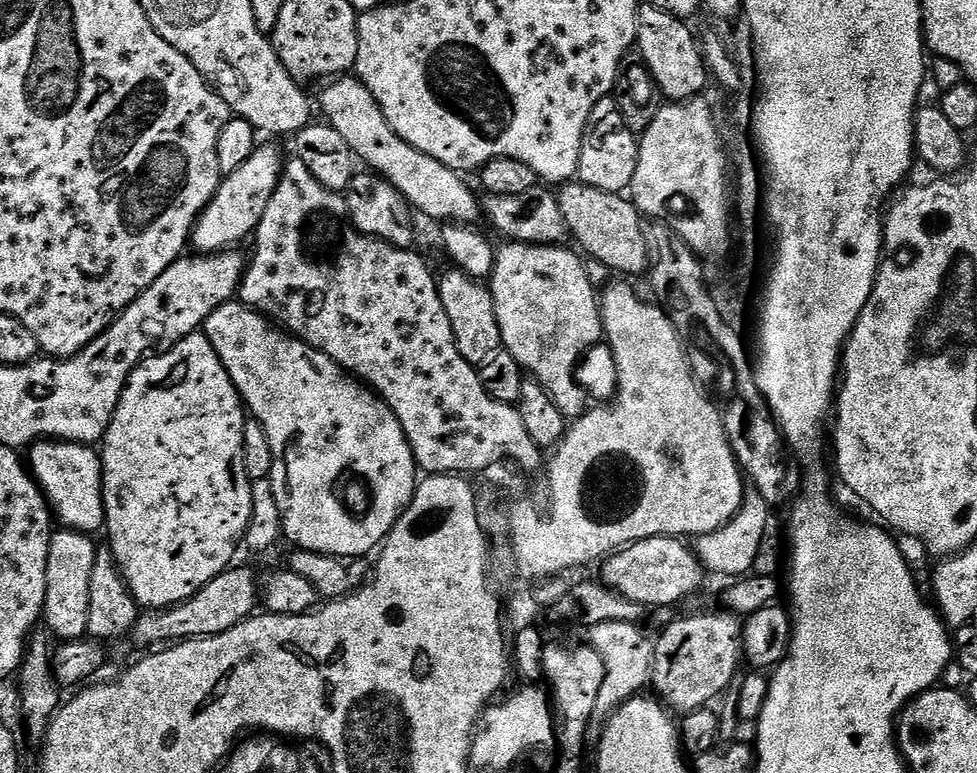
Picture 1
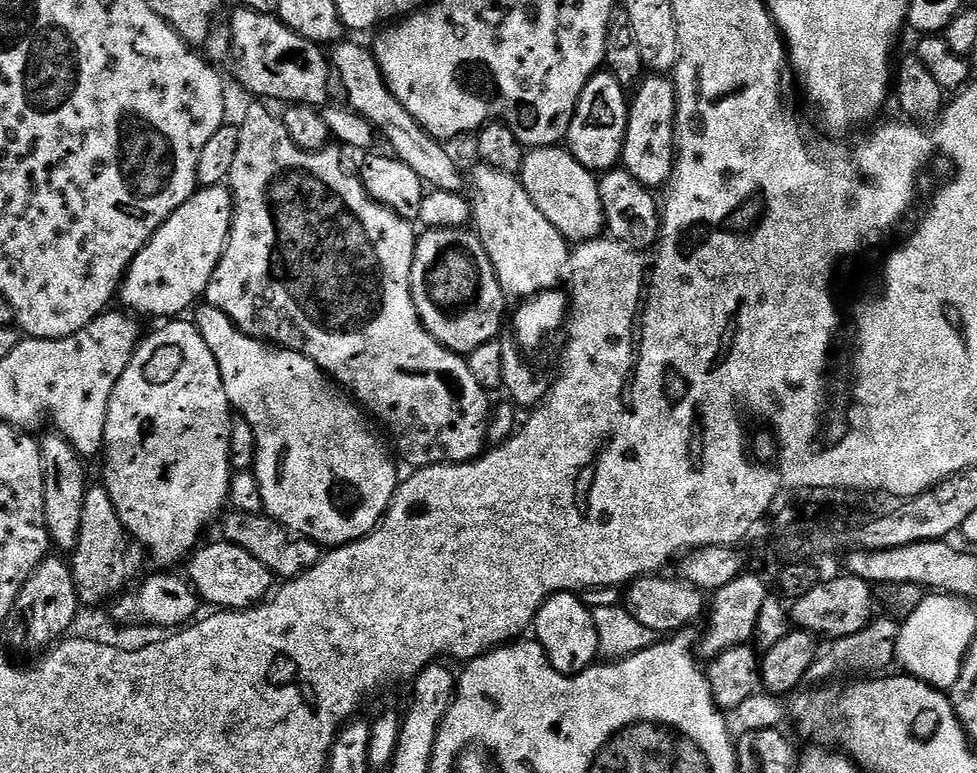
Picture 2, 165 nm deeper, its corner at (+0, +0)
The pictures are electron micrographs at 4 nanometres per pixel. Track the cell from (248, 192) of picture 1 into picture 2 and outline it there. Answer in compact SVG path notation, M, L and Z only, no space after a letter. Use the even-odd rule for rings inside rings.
M217 186L215 188L200 188L189 198L188 201L185 202L185 204L178 206L178 210L174 210L174 214L170 214L168 221L165 222L165 224L163 224L163 226L161 226L155 234L153 234L150 238L150 242L144 247L144 249L142 249L141 252L137 254L134 258L134 262L130 265L130 267L128 267L128 271L124 274L124 283L121 284L118 289L119 303L124 303L125 305L121 305L123 305L129 313L135 314L140 318L145 318L144 316L164 316L160 318L176 318L181 314L184 314L184 311L186 311L188 307L191 309L193 305L195 305L197 301L199 301L201 297L207 293L210 278L214 274L214 270L222 258L225 246L228 245L228 236L232 232L232 209L232 193L224 186Z

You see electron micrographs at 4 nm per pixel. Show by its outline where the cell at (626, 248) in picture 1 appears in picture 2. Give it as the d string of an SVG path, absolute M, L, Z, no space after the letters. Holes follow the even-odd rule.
M564 146L534 148L525 155L518 173L520 185L530 194L530 202L542 210L542 218L569 242L595 240L605 231L599 179L582 166Z

